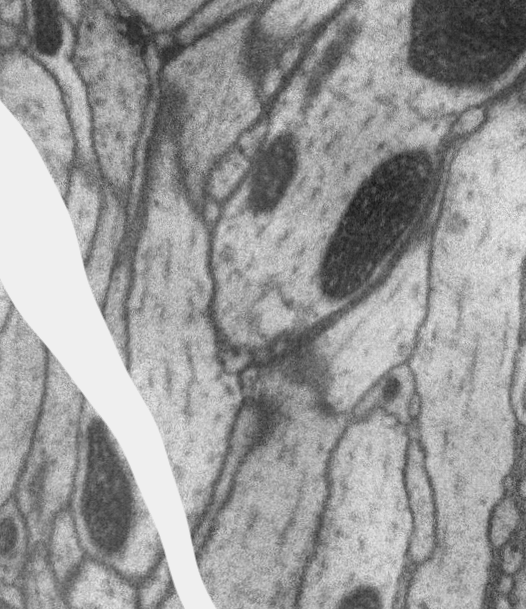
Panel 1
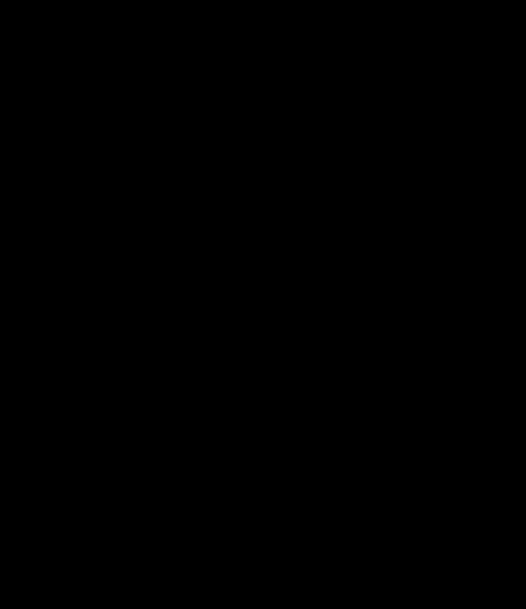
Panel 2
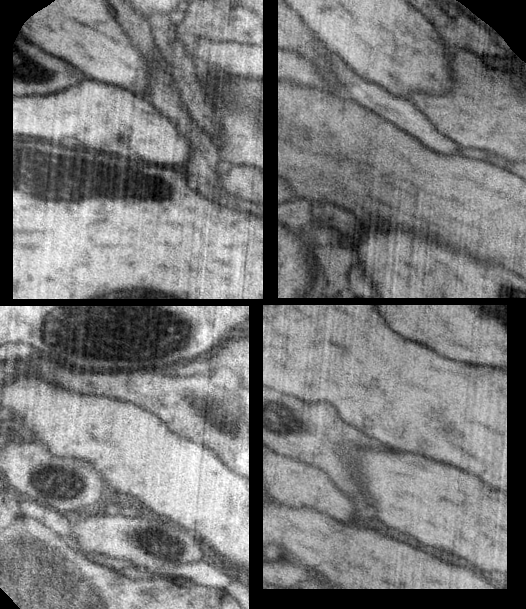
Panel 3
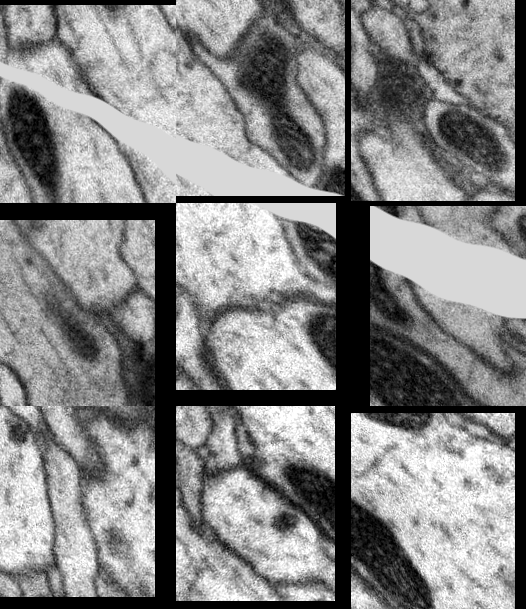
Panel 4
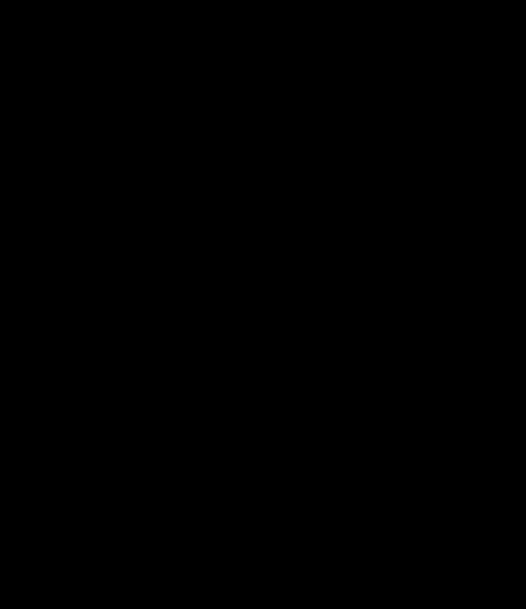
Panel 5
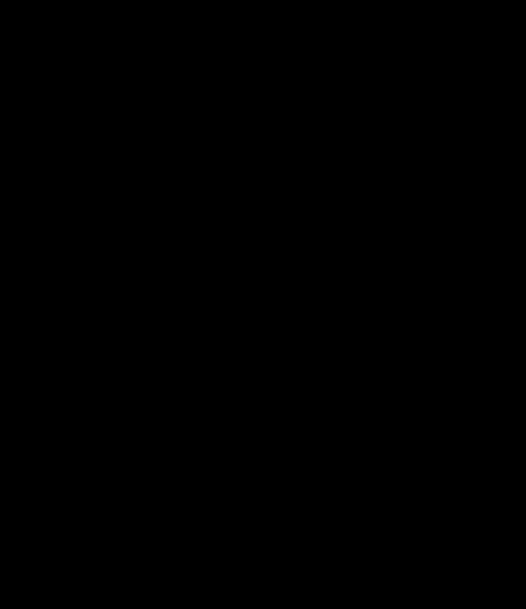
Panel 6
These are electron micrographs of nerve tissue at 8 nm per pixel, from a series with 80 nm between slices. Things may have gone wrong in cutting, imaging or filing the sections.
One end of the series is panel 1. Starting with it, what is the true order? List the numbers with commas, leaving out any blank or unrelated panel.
1, 3, 4

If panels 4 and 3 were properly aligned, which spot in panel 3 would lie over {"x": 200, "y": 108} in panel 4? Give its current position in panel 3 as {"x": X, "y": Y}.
{"x": 390, "y": 404}

